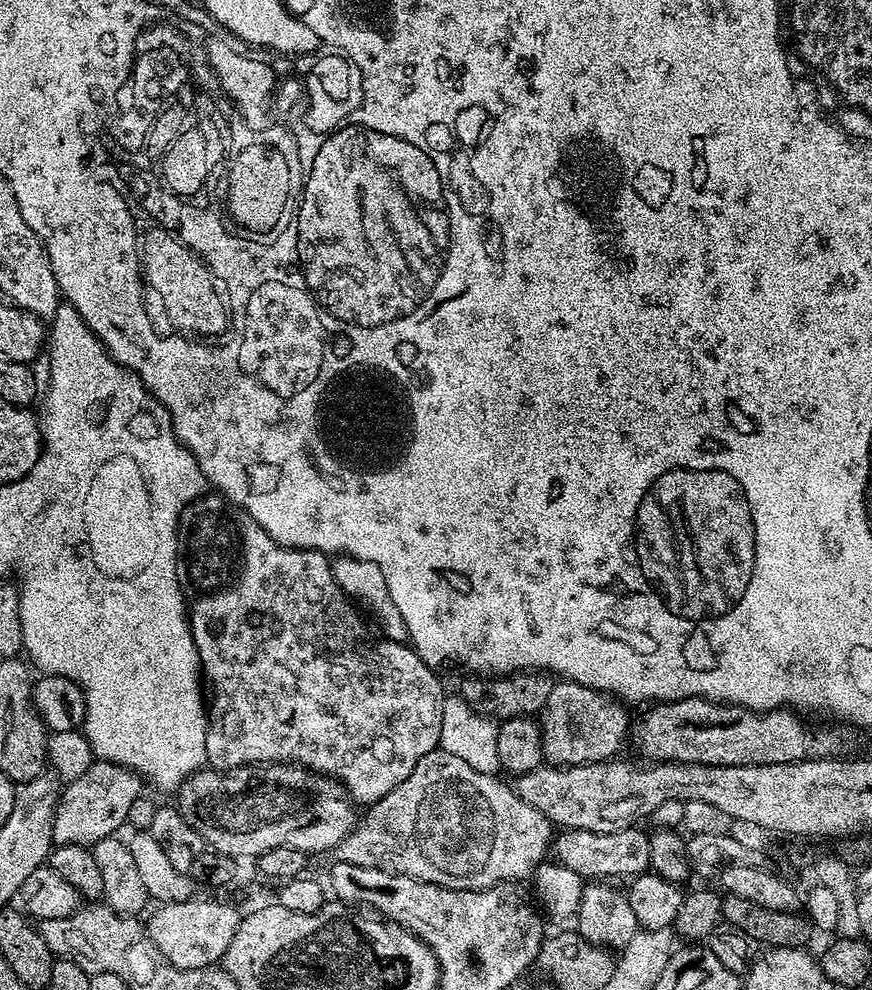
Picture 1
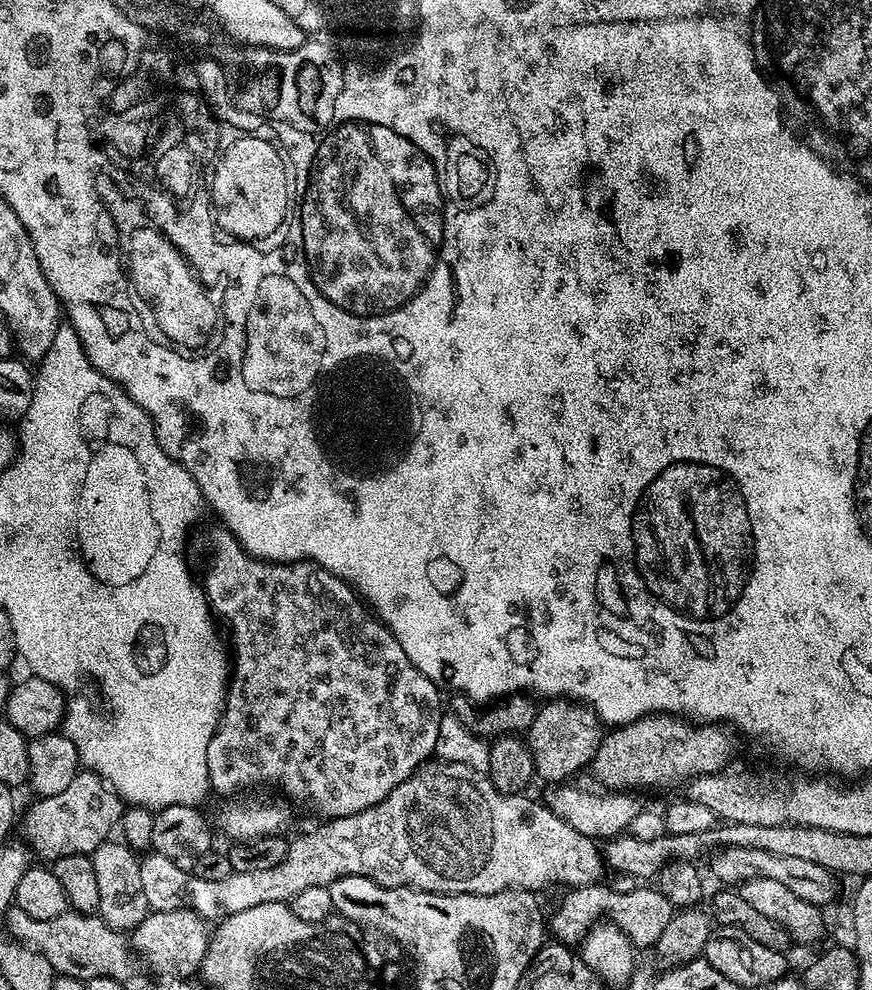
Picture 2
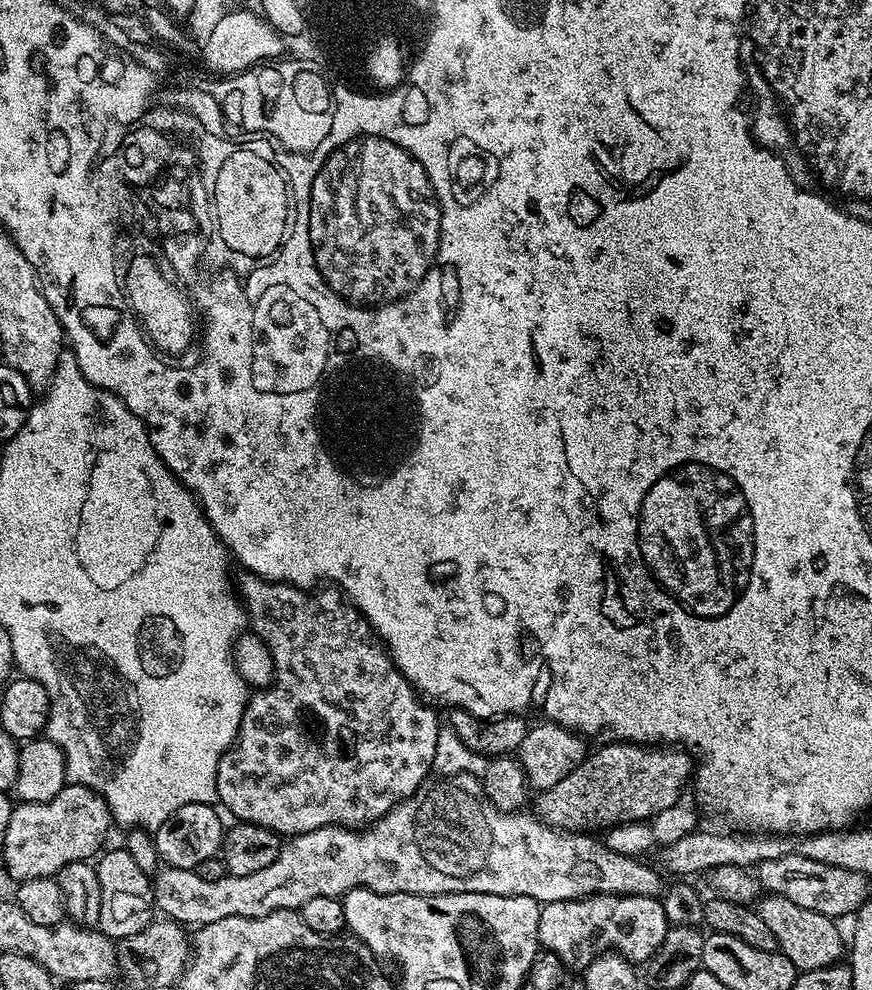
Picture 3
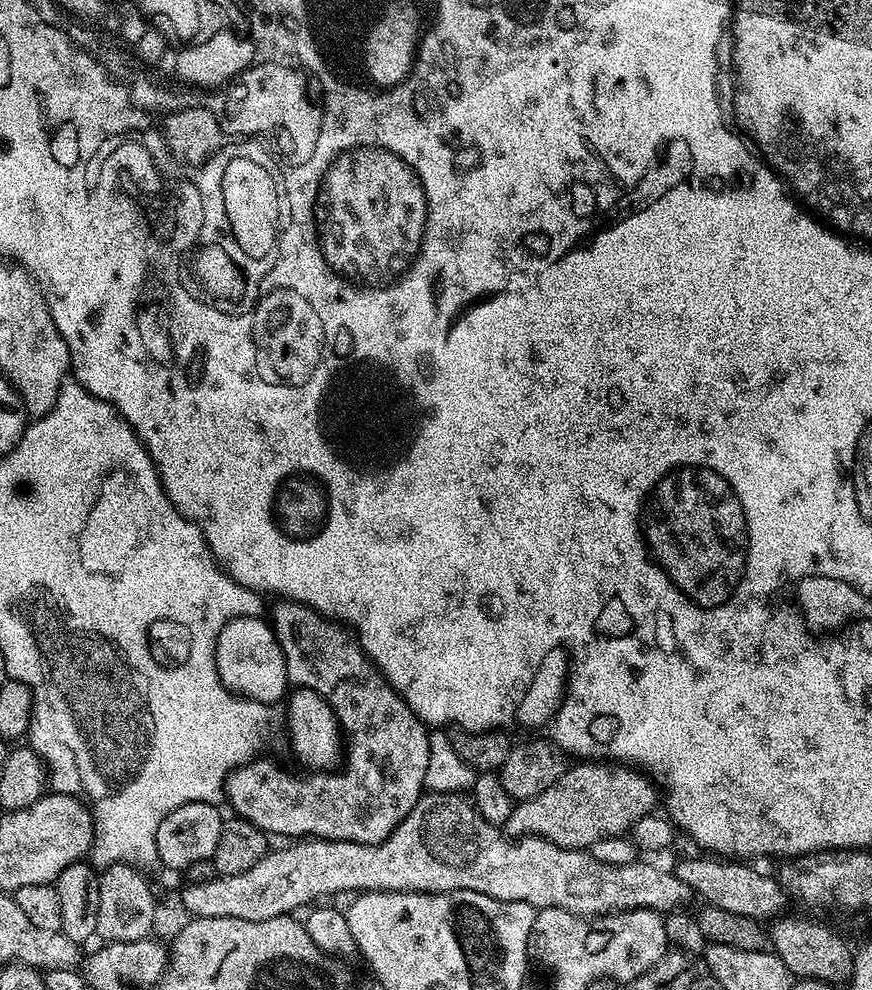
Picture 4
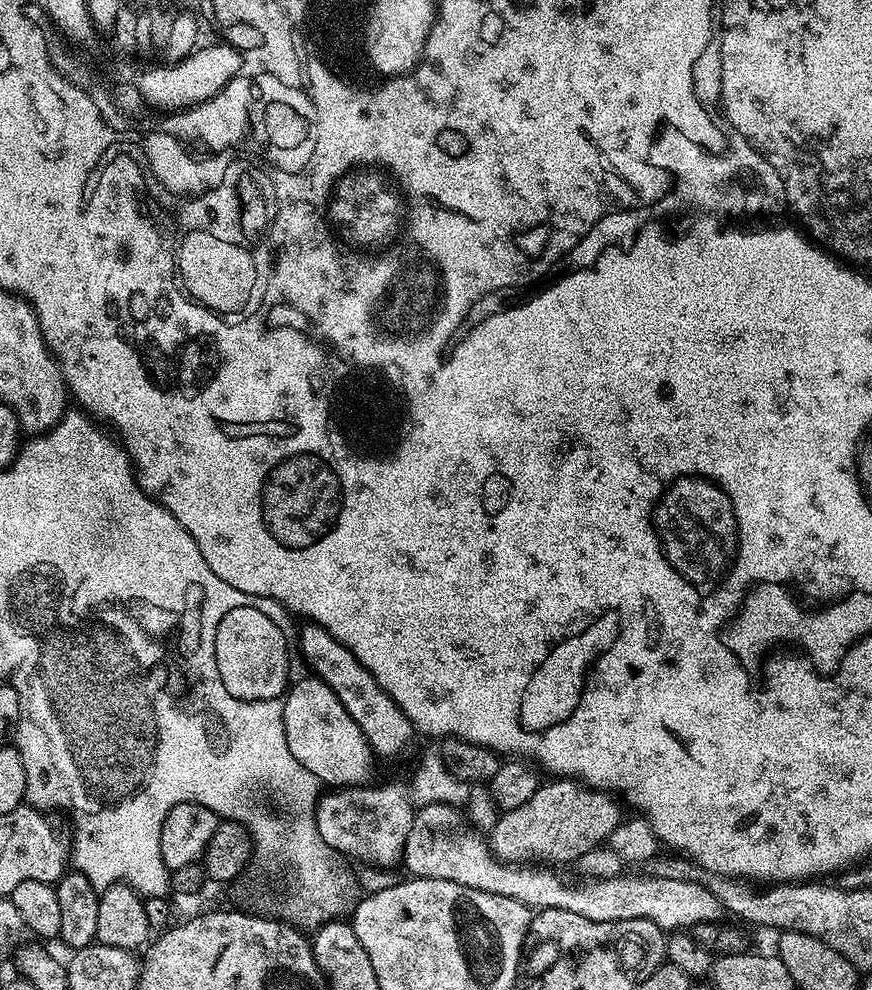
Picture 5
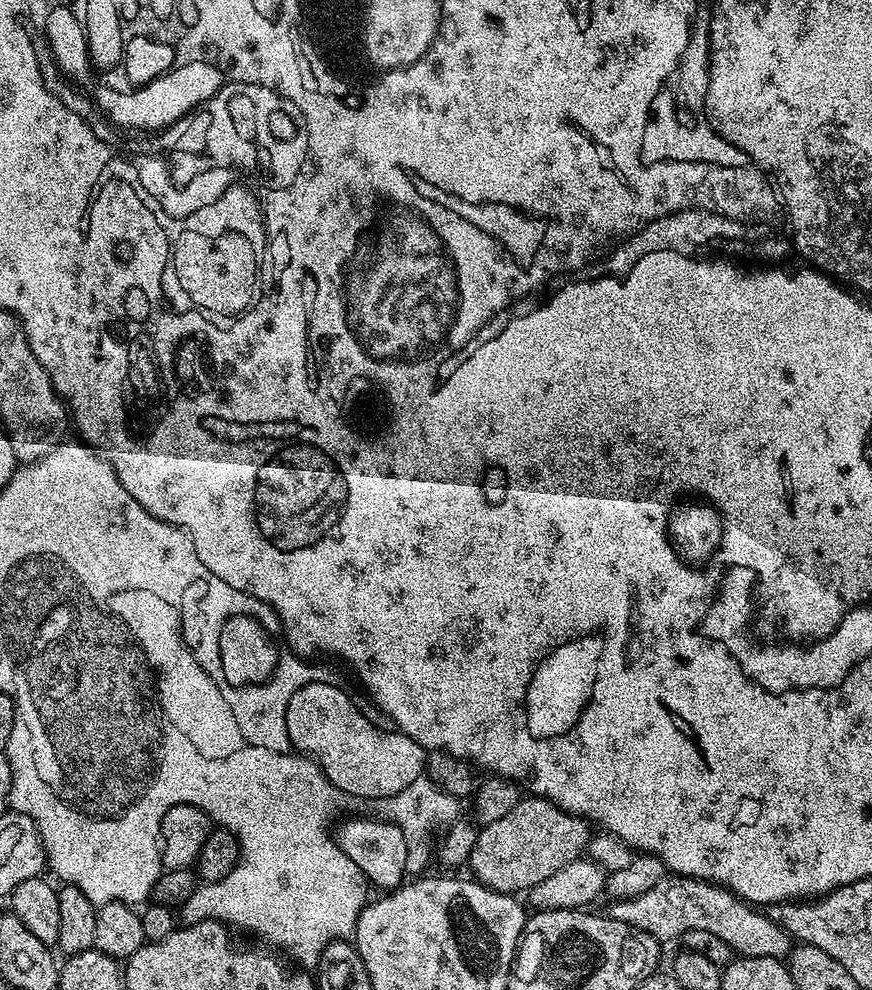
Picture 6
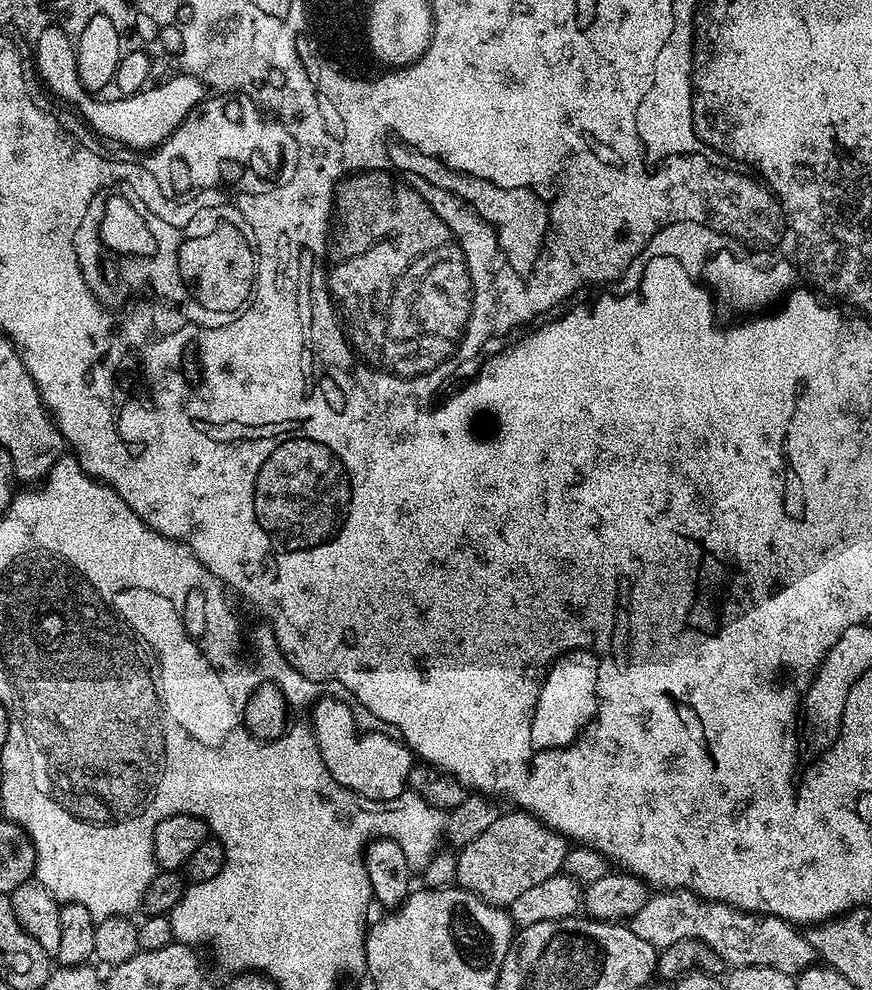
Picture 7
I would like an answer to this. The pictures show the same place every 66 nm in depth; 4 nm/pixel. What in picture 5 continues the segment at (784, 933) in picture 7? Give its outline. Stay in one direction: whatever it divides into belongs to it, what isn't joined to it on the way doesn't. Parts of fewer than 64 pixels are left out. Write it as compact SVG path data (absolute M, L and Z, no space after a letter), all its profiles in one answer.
M427 804L413 815L410 834L402 857L413 877L458 882L467 888L486 890L514 898L528 908L557 908L582 914L590 922L622 922L649 920L665 930L690 930L695 924L714 922L725 915L725 908L698 882L661 876L628 876L621 874L609 880L585 879L584 884L571 884L548 866L505 864L492 853L483 831L472 827L465 813L454 804Z

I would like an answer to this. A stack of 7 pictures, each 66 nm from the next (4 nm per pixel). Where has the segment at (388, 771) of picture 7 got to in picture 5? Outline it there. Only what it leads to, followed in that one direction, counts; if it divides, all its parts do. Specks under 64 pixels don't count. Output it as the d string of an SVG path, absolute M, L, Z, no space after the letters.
M308 674L305 680L298 681L288 693L283 693L282 699L282 726L286 730L286 746L290 746L290 754L294 754L294 758L298 758L298 762L302 762L302 766L306 766L306 770L310 770L310 774L314 774L314 778L318 778L321 785L331 786L333 789L347 788L367 785L373 779L373 750L362 734L358 722L350 718L346 706L338 702L338 694L334 694L334 690L326 686L326 682L322 682L315 674Z

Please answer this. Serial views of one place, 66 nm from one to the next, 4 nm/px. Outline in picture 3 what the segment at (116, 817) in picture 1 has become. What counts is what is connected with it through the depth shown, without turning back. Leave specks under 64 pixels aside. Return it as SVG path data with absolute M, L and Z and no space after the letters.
M65 784L61 792L46 802L17 803L6 826L6 838L2 841L4 868L16 882L55 877L56 872L70 862L91 861L105 847L108 827L113 824L112 811L106 801L94 789L81 784Z

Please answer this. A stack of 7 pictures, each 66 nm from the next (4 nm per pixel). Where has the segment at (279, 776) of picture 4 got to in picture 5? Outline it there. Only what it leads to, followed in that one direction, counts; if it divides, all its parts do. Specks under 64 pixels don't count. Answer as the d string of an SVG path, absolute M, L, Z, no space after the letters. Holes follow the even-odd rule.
M311 622L303 626L305 628L300 632L300 652L305 662L322 682L326 682L326 686L330 686L330 690L334 690L334 694L338 694L338 702L342 702L350 718L358 722L373 753L377 757L402 755L411 746L414 737L410 718L402 714L390 694L386 694L386 690L374 682L374 674L370 674L370 670L366 670L366 666L362 666L362 662L358 662L358 658L354 658L346 646L342 646L342 642L335 640L322 626ZM407 783L375 784L325 791L316 801L316 829L333 853L353 856L364 864L392 868L401 863L414 805Z

